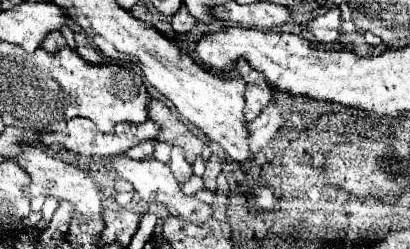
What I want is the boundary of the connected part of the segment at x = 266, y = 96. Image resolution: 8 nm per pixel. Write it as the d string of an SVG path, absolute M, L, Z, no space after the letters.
M239 61L239 73L247 81L245 119L253 121L263 111L263 107L267 107L273 101L273 89L265 81L263 73L253 69L247 61Z

